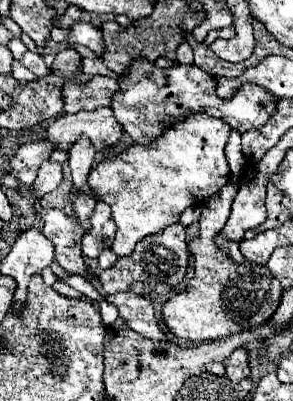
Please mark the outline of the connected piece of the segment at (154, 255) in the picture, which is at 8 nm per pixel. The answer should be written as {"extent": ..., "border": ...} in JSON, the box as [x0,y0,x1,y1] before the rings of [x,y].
{"extent":[100,222,188,296],"border":[[[178,222],[166,228],[162,234],[154,234],[142,240],[142,244],[138,244],[138,248],[130,256],[118,258],[118,262],[112,268],[100,274],[100,284],[106,294],[116,294],[124,290],[130,290],[138,296],[168,294],[186,278],[186,270],[188,270],[186,226]]]}

